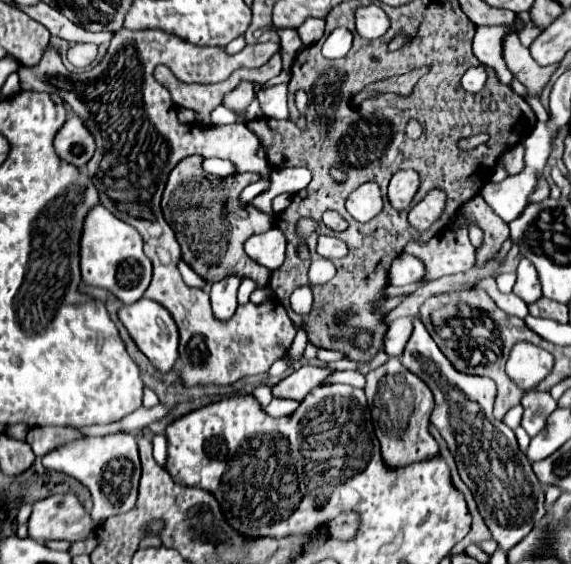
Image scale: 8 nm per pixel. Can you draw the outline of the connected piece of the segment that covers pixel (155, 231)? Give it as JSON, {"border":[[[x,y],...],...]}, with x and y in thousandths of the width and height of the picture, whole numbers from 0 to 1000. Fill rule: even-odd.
{"border":[[[214,50],[210,57],[203,57],[182,106],[175,113],[168,113],[165,121],[158,121],[158,124],[147,124],[147,128],[137,128],[137,131],[119,128],[116,117],[109,113],[109,103],[98,96],[98,89],[88,78],[77,85],[77,96],[74,96],[74,103],[63,117],[32,121],[35,156],[39,160],[70,163],[74,152],[88,152],[84,163],[98,163],[112,181],[119,181],[126,188],[126,195],[147,213],[147,220],[154,223],[161,241],[168,245],[168,273],[154,287],[151,301],[158,301],[161,323],[168,326],[168,333],[175,340],[179,365],[189,369],[203,387],[210,387],[221,397],[235,401],[252,422],[252,447],[256,447],[256,454],[263,454],[263,461],[270,468],[266,504],[263,504],[263,511],[256,514],[252,525],[270,528],[277,539],[284,539],[312,574],[312,585],[315,585],[315,638],[322,645],[319,674],[329,684],[340,684],[340,681],[406,681],[417,670],[469,660],[469,652],[483,638],[490,638],[504,628],[520,587],[515,574],[511,574],[511,567],[504,564],[504,553],[490,539],[417,543],[413,557],[399,571],[382,571],[382,564],[375,564],[375,557],[368,553],[364,518],[350,514],[350,511],[333,511],[333,507],[322,504],[322,496],[315,489],[315,479],[312,479],[312,461],[319,457],[315,433],[308,429],[305,408],[287,390],[284,369],[280,369],[284,337],[291,330],[291,316],[294,316],[298,301],[319,280],[336,277],[336,273],[350,273],[357,280],[406,284],[410,294],[413,294],[413,305],[448,305],[459,316],[473,312],[473,294],[466,294],[466,284],[455,284],[448,277],[448,262],[452,262],[455,248],[427,220],[357,227],[357,223],[347,223],[347,220],[312,216],[312,206],[308,206],[312,195],[308,195],[298,167],[291,163],[287,152],[263,149],[263,131],[270,128],[270,121],[277,113],[291,113],[317,145],[378,149],[378,145],[396,142],[417,121],[455,121],[455,117],[462,117],[473,106],[473,99],[480,92],[487,92],[487,85],[490,85],[490,78],[476,78],[476,74],[455,78],[455,74],[448,74],[445,82],[431,82],[424,92],[417,92],[410,99],[399,99],[389,85],[336,82],[333,74],[322,74],[312,64],[291,60],[284,53],[231,57],[231,53]]]}

